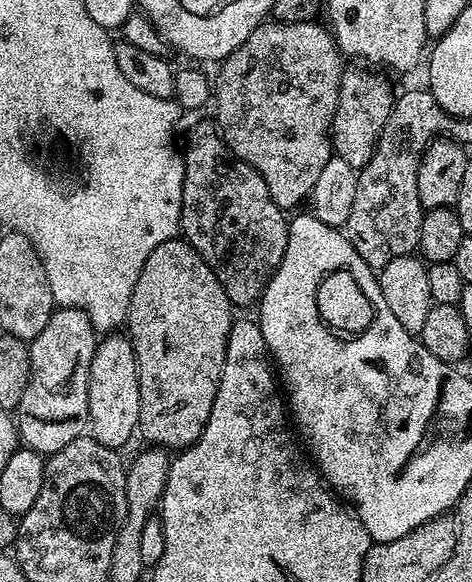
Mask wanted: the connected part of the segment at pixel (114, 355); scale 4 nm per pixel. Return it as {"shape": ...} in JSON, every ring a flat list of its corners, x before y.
{"shape":[[115,332,103,337,94,350,90,369,90,425,89,433,100,444,121,451,139,429,140,392,136,356,125,333]]}

